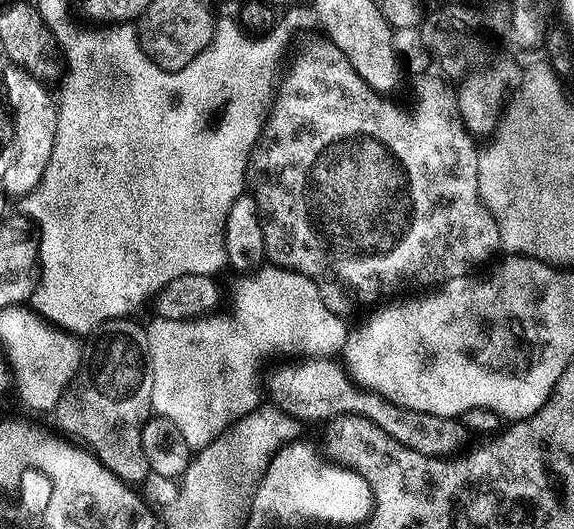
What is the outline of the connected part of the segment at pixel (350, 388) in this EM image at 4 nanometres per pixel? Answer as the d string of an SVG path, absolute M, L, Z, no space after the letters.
M306 357L291 359L288 365L279 365L265 377L265 397L272 406L280 409L294 421L323 421L330 423L337 417L364 417L369 423L377 423L385 435L397 439L405 447L430 457L443 457L452 454L468 432L462 420L454 417L438 417L425 411L413 411L401 407L389 399L359 385L355 377L338 360L330 357Z

